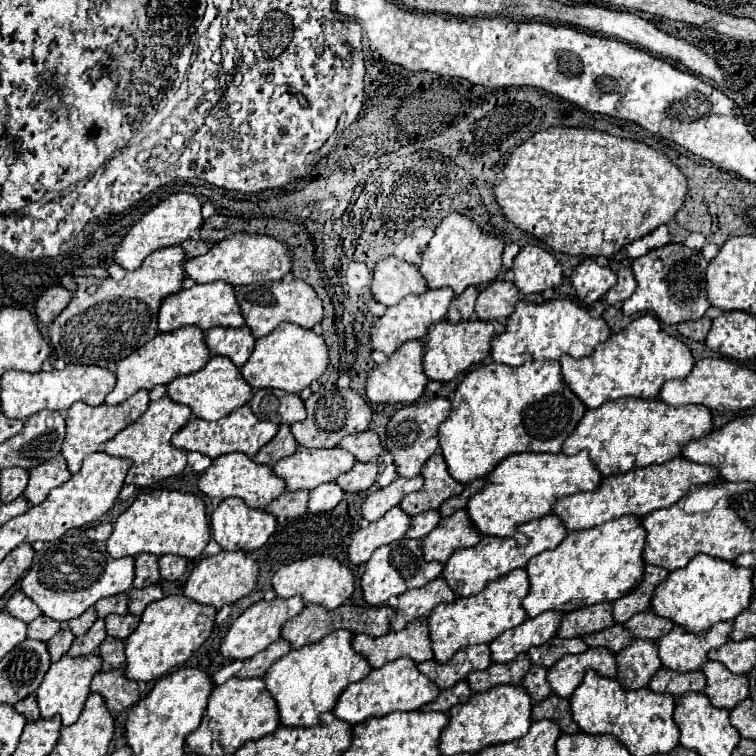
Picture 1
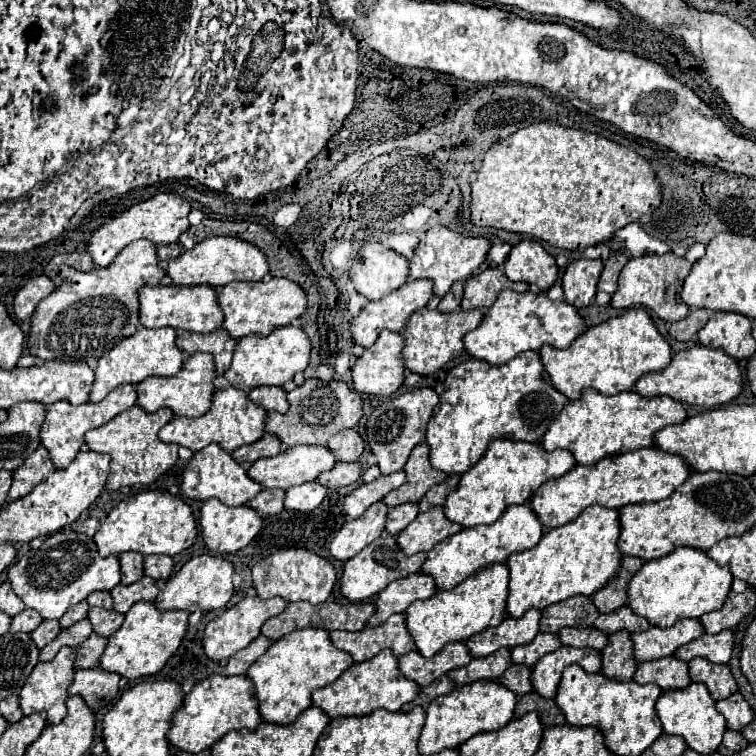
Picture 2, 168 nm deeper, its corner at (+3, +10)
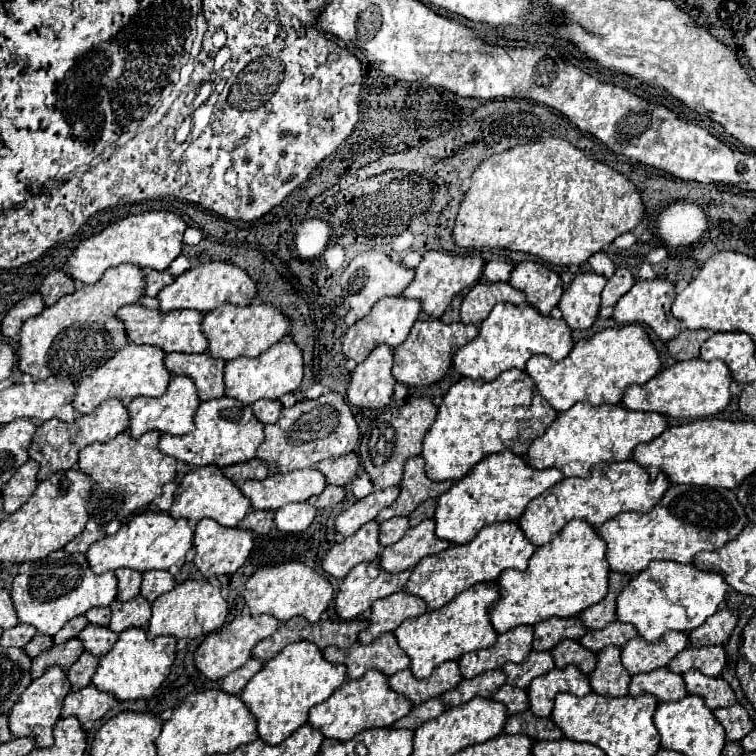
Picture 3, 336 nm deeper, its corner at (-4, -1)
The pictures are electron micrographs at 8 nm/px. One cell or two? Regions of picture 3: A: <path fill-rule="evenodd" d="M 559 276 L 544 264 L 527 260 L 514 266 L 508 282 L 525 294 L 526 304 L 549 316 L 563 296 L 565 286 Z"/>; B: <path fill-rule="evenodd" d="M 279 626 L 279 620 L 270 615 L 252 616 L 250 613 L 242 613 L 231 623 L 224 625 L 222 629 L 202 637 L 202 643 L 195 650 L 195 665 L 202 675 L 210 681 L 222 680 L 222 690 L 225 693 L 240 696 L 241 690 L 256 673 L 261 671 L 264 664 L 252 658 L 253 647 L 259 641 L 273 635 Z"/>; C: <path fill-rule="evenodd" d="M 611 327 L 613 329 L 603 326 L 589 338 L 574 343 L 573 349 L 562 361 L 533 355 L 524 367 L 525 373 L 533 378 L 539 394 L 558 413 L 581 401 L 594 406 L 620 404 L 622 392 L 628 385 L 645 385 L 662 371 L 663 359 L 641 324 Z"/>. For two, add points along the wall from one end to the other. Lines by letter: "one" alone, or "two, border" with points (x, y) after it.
A: one
B: two, border (251, 658), (236, 668), (221, 679)
C: one

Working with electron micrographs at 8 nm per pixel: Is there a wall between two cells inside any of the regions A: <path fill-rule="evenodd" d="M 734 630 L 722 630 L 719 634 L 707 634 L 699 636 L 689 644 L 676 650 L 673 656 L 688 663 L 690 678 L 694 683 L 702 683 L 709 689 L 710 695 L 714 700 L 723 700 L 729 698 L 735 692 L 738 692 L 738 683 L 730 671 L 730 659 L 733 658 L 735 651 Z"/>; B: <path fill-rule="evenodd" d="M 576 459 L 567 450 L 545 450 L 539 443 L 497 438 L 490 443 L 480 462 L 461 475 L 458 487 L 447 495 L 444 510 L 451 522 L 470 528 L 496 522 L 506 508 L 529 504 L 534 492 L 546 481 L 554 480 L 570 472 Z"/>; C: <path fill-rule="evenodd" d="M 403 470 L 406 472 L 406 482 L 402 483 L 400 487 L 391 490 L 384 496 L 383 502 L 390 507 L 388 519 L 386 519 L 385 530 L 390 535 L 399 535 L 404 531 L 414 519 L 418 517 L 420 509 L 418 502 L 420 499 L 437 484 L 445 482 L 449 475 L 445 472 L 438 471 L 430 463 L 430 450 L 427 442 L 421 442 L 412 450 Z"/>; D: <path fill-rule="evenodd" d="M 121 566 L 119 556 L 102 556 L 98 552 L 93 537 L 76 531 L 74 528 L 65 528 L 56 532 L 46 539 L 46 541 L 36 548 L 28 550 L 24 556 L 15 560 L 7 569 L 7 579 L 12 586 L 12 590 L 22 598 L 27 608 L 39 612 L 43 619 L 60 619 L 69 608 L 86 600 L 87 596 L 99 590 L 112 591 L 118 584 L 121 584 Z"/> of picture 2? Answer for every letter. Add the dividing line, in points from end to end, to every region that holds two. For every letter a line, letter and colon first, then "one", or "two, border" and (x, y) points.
A: two, border (687, 662), (696, 656), (701, 656), (709, 661), (725, 663), (727, 665)
B: one
C: two, border (417, 503), (415, 501), (408, 501), (390, 507)
D: one

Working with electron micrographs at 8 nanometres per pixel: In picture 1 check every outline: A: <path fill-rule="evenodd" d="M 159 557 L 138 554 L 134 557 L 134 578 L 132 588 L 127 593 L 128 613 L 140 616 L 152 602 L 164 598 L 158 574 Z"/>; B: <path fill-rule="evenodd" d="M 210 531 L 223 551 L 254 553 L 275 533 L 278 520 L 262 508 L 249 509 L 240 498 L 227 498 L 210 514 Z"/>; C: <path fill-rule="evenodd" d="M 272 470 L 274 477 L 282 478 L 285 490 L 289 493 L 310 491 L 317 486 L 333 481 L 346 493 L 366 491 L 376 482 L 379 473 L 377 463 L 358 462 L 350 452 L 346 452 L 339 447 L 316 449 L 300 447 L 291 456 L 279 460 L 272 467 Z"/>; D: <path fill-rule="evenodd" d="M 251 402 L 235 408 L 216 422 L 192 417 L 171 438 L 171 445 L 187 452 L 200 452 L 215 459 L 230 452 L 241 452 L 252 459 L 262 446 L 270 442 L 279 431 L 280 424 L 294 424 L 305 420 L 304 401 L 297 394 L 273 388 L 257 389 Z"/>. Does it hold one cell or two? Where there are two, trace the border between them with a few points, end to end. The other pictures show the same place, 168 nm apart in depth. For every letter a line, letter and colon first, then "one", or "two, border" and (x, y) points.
A: two, border (159, 583), (151, 583), (140, 588), (132, 587)
B: one
C: two, border (356, 461), (347, 471), (341, 473), (333, 480)
D: two, border (248, 403), (250, 410), (259, 418), (272, 421), (278, 425)

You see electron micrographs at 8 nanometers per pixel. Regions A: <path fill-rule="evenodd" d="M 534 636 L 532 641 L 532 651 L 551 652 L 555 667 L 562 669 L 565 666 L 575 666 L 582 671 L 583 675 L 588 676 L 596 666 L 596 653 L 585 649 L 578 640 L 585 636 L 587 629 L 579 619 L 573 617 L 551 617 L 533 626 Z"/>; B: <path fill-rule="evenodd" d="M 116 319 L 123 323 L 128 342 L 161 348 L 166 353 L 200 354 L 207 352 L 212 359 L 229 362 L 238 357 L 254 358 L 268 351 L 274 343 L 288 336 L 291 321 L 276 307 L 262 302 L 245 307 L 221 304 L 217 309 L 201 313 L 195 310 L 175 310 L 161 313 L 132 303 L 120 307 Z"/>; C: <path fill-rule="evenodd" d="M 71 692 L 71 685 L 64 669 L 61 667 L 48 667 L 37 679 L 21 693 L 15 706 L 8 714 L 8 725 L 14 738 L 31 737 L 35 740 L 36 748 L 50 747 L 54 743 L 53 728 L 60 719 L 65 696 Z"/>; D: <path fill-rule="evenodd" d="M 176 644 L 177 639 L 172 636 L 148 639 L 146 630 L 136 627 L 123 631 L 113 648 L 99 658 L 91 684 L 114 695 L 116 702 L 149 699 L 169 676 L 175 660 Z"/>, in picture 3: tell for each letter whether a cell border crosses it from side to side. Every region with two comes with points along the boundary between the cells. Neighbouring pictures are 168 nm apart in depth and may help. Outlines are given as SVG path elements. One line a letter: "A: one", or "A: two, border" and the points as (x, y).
A: two, border (577, 641), (565, 638), (559, 641), (550, 651)
B: two, border (204, 313), (200, 323), (200, 330), (207, 342), (206, 351)
C: one
D: one

